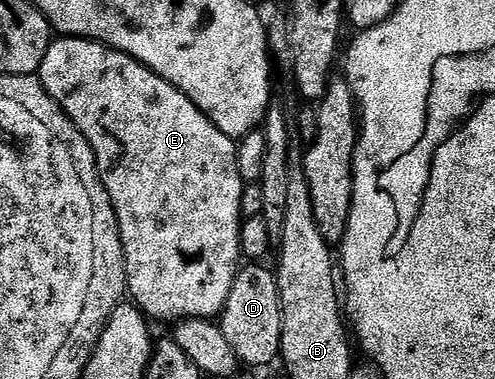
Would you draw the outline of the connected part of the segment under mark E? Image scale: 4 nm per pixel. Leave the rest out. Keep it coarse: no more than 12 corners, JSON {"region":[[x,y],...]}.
{"region":[[56,38],[126,294],[211,321],[241,270],[236,140],[144,63]]}

